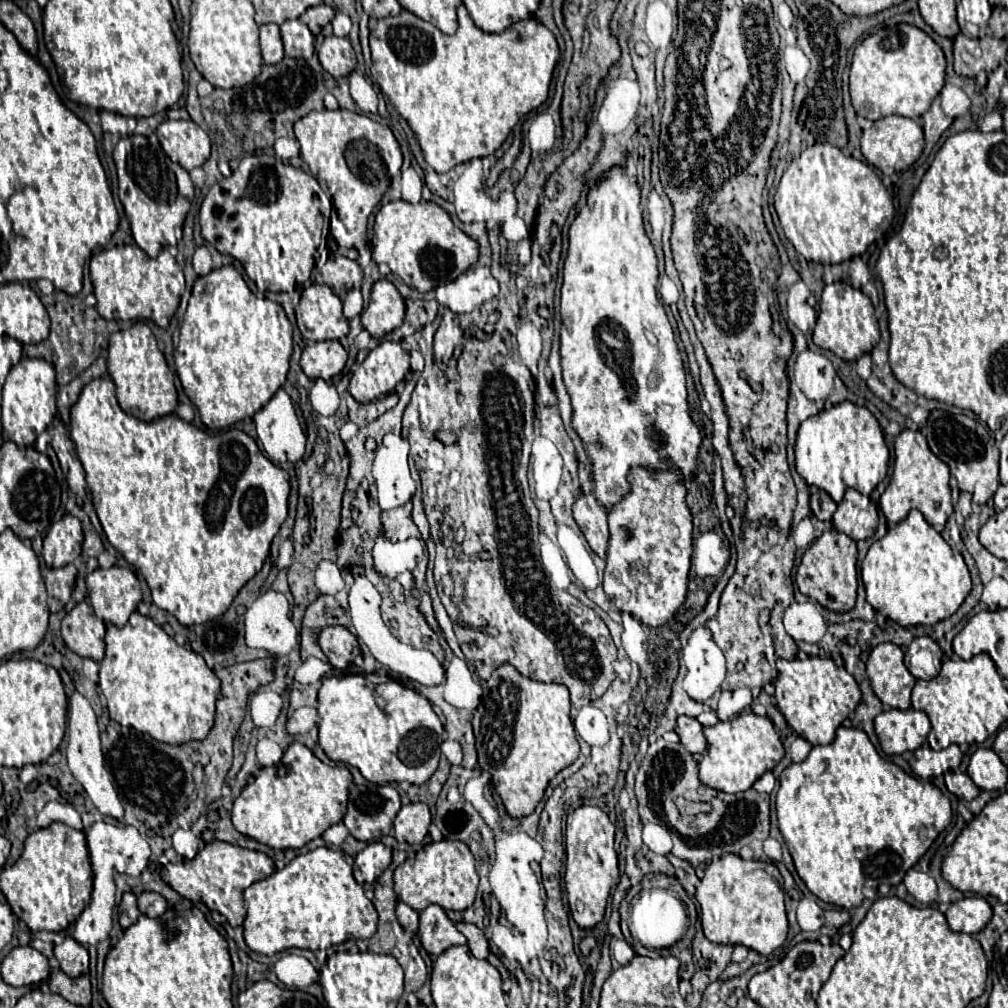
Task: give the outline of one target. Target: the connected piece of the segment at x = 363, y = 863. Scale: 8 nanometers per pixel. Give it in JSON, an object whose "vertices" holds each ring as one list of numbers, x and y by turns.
{"vertices":[[380,841,368,843,354,859,354,879,358,883,376,881,392,861,392,849]]}

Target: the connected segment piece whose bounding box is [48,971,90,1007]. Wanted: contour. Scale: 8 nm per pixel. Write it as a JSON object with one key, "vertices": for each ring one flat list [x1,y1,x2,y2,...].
{"vertices":[[64,971,52,973,48,977,48,987,50,987,52,993,62,995,70,1003,84,1005,84,1007,88,1007,88,1003,90,1003,90,993,86,989,80,989,82,985,78,983,78,979,72,979,72,977,64,975]]}

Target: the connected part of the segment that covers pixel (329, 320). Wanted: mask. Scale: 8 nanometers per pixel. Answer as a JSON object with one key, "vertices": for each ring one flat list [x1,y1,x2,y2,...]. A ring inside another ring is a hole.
{"vertices":[[328,285,304,288,296,309,298,329,308,341,342,339,348,335,348,319,342,315,342,301]]}

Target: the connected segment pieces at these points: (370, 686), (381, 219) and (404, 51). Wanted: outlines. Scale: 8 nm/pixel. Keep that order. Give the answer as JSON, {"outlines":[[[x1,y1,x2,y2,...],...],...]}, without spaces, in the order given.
{"outlines":[[[358,673,344,677,326,677,318,689,318,729,320,745,332,761,354,765,372,783,426,783,438,767,440,745,444,741,444,725,434,713,430,701,414,689,392,677,378,673]],[[390,201,380,207,374,219,372,257,376,263,386,263,406,285,426,293,454,281,474,265,478,261,478,243,452,223,448,211,432,201,420,201,416,205]],[[464,5,458,7,458,31,454,35,442,33,406,9,400,15,378,19,370,31,370,49,382,93,388,95,396,111,408,121,422,147,424,161,440,173,474,157,492,155,520,117,546,101,550,79,560,57,554,33,536,17,516,21,502,33,486,33,472,23]]]}

